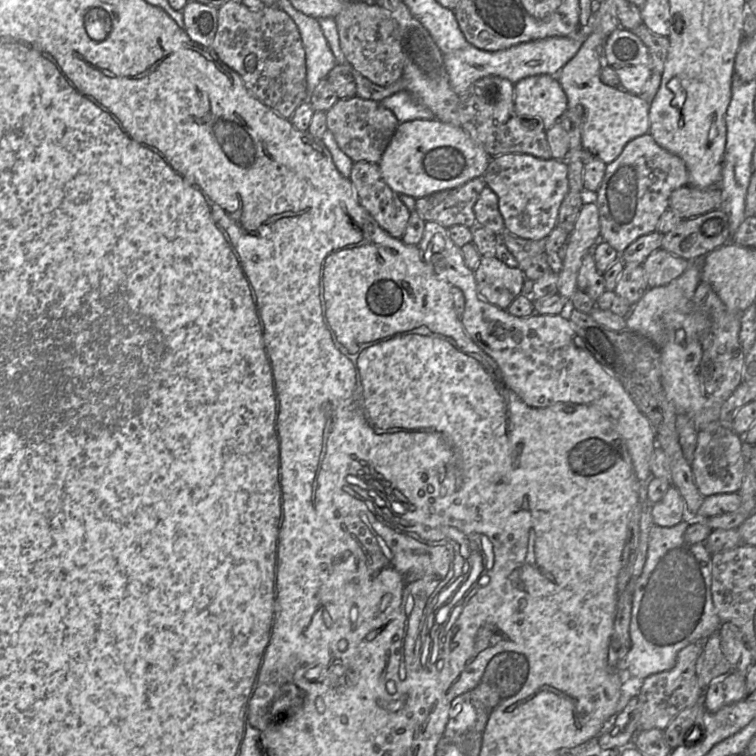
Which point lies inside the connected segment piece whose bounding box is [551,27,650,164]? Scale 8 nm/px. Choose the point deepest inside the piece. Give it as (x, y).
(612, 117)

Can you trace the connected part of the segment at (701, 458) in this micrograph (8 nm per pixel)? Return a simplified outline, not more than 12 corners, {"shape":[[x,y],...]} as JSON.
{"shape":[[719,421],[698,431],[691,470],[703,497],[737,492],[742,437]]}

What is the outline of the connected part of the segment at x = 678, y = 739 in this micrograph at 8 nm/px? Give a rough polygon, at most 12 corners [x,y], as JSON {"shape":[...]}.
{"shape":[[704,705],[682,710],[665,728],[672,749],[704,734]]}

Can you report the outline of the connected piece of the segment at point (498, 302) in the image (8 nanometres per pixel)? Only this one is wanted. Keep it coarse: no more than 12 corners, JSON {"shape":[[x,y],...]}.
{"shape":[[495,256],[474,275],[479,295],[501,309],[522,294],[526,279]]}

